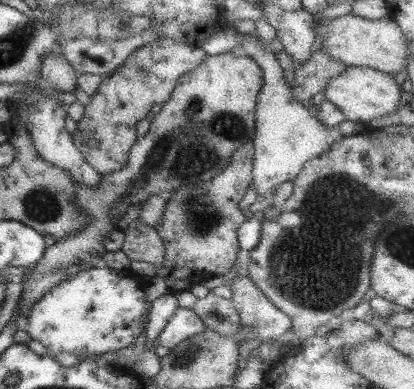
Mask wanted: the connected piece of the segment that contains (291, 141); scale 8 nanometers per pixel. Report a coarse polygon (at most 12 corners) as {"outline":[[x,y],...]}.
{"outline":[[243,34],[237,52],[260,67],[251,184],[257,197],[292,181],[338,138],[290,88],[275,55]]}

